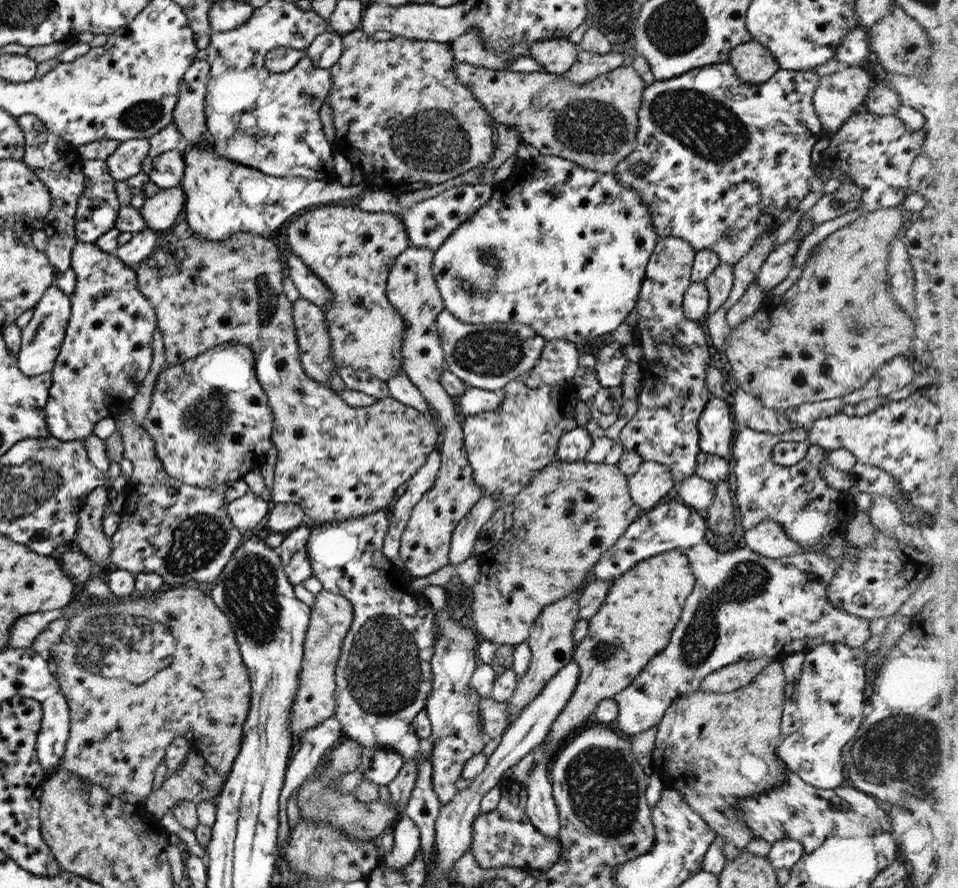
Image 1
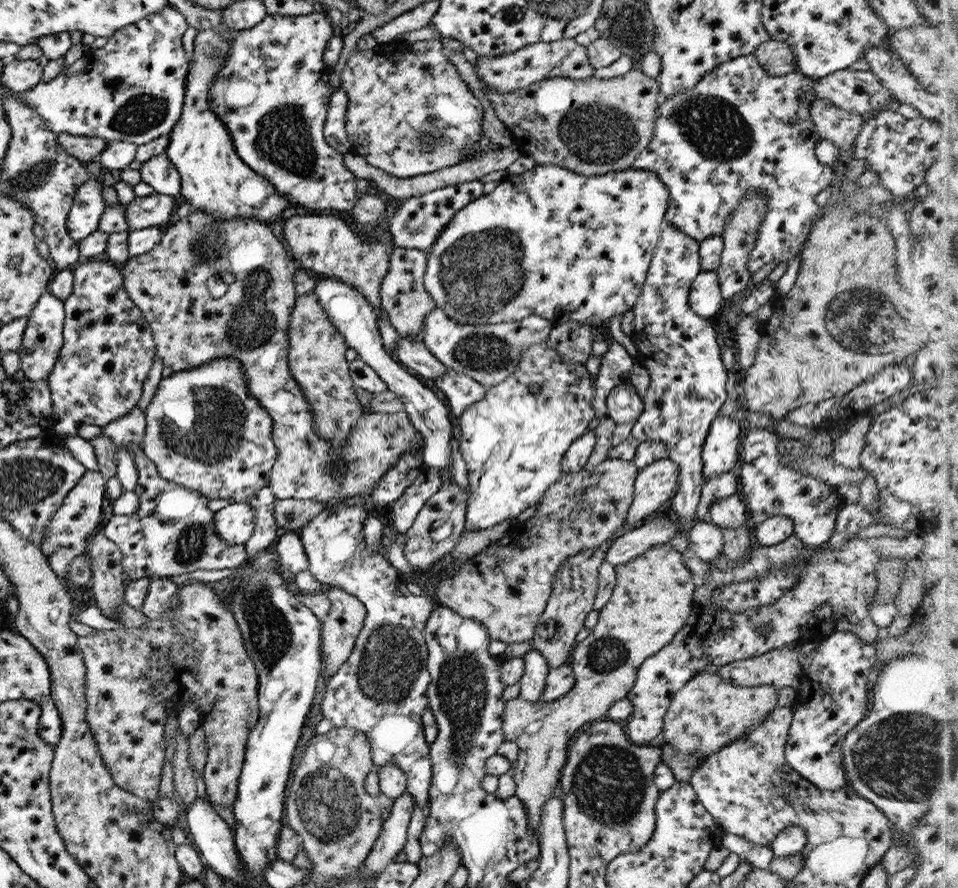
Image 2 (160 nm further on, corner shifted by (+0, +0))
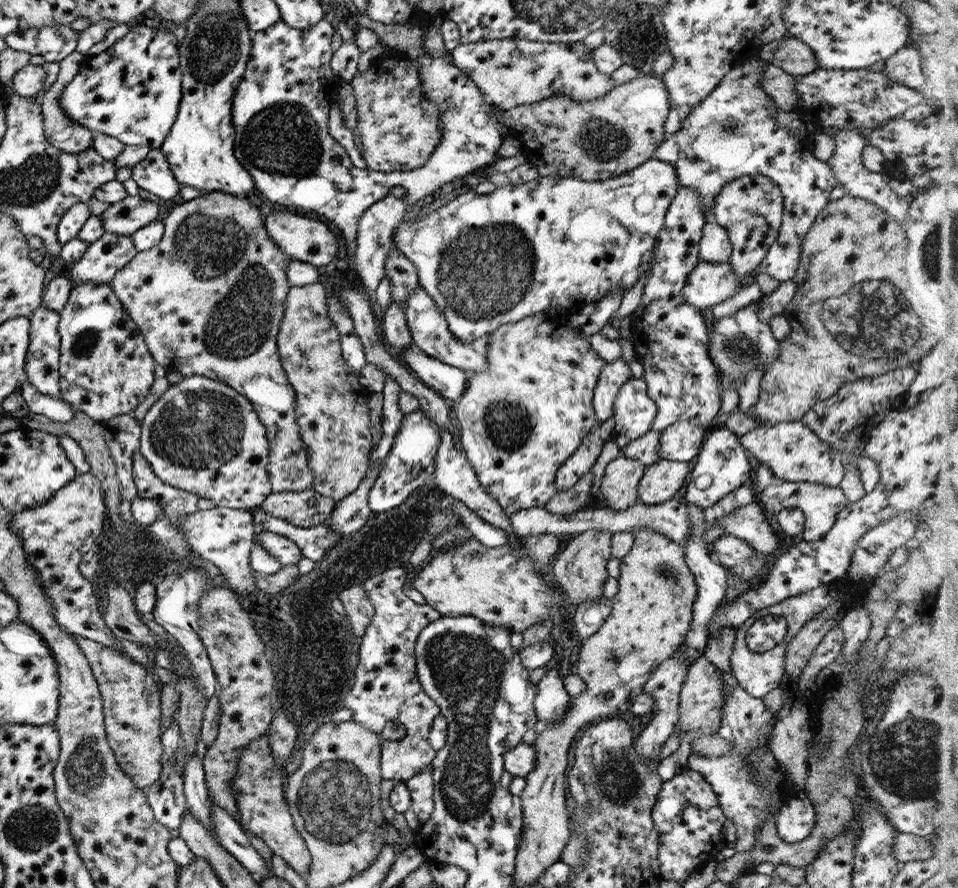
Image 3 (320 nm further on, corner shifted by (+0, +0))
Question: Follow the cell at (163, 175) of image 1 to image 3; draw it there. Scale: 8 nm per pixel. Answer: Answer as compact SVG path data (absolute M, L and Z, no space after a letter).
M151 149L145 158L130 170L133 182L140 190L150 192L154 199L169 202L181 188L158 149Z

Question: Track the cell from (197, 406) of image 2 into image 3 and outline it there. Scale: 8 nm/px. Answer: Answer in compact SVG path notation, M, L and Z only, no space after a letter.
M187 376L183 377L179 383L169 385L169 388L154 402L144 414L140 423L140 437L138 453L141 454L149 468L153 471L153 474L162 480L165 484L179 489L184 492L189 492L197 496L198 498L206 498L210 500L215 507L225 507L231 509L245 509L251 510L253 508L260 507L265 501L265 497L270 494L270 484L268 481L266 464L268 444L265 438L265 427L261 424L261 421L257 418L256 412L253 410L252 404L240 394L237 394L230 386L211 380L205 376Z

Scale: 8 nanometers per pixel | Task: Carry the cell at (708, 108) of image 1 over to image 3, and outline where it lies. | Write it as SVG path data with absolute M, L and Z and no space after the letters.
M757 56L741 65L733 66L715 89L694 105L691 112L681 121L677 132L665 137L656 148L653 158L670 164L677 173L677 186L691 187L702 200L704 224L710 220L714 196L729 181L745 175L768 176L779 187L782 194L782 219L777 238L769 245L765 256L755 268L755 273L768 274L778 282L792 280L795 269L800 263L800 248L805 233L811 228L817 213L828 203L827 196L835 188L837 181L832 170L825 162L816 160L811 153L811 135L798 138L785 126L780 126L774 118L778 107L771 97L761 89L762 68L767 65Z

